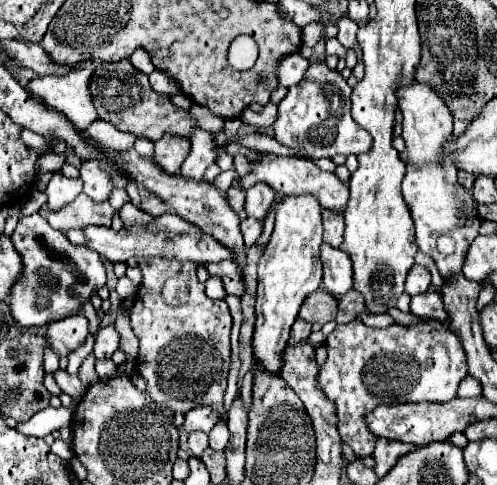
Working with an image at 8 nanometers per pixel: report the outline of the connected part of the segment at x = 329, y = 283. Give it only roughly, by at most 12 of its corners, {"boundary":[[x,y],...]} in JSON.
{"boundary":[[321,245],[321,289],[343,297],[353,289],[351,261]]}

